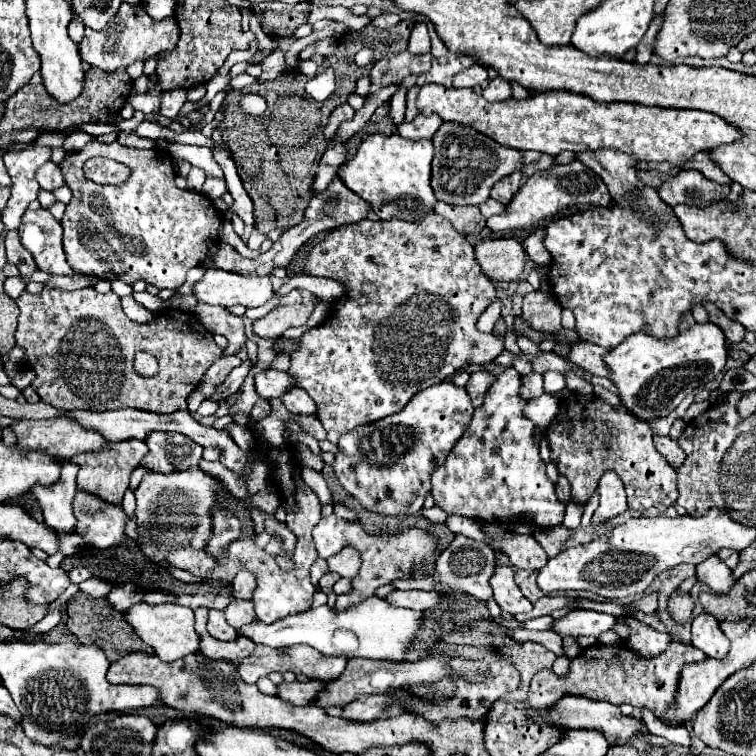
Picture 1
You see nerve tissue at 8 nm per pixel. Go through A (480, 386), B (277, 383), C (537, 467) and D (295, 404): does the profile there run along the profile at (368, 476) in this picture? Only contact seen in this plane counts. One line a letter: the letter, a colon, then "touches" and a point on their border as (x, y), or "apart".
A: touches (469, 397)
B: apart
C: touches (451, 450)
D: apart

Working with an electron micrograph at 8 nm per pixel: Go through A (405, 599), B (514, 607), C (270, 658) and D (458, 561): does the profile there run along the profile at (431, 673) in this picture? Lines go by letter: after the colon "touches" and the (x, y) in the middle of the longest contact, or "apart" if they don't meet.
A: apart
B: apart
C: touches (340, 676)
D: apart

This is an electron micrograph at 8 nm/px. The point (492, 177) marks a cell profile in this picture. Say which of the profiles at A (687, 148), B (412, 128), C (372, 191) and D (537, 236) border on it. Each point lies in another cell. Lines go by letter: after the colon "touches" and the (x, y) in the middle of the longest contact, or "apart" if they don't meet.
A: touches (485, 134)
B: touches (437, 130)
C: touches (431, 171)
D: apart

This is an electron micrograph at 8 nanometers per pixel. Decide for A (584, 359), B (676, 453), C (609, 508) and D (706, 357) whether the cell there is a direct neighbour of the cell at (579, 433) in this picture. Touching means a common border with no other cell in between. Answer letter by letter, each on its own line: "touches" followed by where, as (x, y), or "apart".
A: apart
B: touches (662, 454)
C: touches (621, 480)
D: touches (634, 415)

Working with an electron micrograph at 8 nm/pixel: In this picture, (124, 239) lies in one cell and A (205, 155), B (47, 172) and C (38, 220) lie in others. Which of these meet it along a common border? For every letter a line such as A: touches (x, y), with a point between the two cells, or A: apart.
A: touches (170, 155)
B: touches (62, 172)
C: touches (63, 250)

